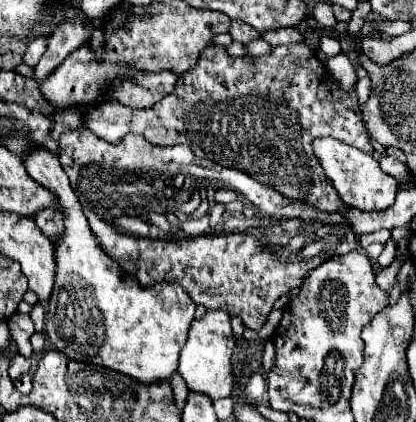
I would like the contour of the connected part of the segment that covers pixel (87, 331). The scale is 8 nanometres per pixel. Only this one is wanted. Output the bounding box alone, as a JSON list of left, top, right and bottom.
[24,149,196,383]

